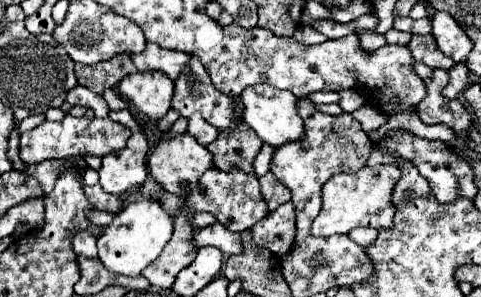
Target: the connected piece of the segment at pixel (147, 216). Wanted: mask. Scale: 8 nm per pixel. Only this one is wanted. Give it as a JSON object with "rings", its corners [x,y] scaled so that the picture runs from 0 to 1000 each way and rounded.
{"rings":[[[287,673],[262,694],[216,768],[216,788],[204,801],[204,869],[237,923],[291,929],[295,909],[333,862],[353,795],[358,795],[358,734],[333,700],[333,687],[320,673]]]}

